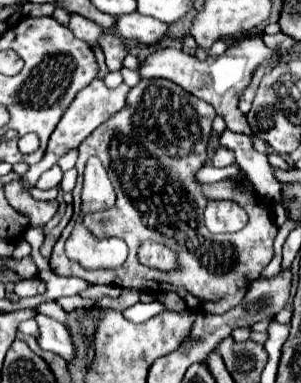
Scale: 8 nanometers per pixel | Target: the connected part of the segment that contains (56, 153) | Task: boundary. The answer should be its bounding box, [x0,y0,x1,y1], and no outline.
[20,79,130,191]

